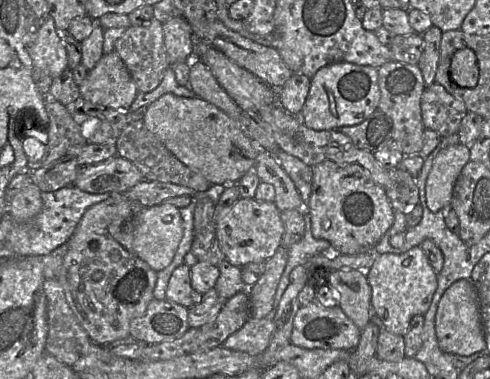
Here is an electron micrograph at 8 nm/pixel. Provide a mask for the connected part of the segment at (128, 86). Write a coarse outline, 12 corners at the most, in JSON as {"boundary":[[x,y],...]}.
{"boundary":[[115,50],[78,88],[80,99],[121,111],[138,94]]}

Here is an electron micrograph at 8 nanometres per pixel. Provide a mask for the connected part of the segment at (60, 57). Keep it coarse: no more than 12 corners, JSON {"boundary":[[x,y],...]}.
{"boundary":[[53,17],[27,46],[34,67],[52,79],[68,69]]}

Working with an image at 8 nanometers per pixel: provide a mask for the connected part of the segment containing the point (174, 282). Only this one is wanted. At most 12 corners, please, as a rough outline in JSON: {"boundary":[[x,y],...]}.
{"boundary":[[191,267],[172,273],[166,299],[190,308],[203,301],[191,286]]}

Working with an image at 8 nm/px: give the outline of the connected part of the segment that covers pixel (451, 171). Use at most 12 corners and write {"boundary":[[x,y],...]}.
{"boundary":[[462,143],[433,160],[426,202],[436,213],[451,207],[454,185],[470,161]]}

